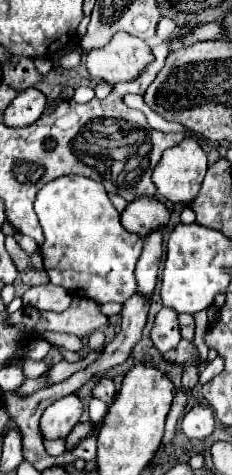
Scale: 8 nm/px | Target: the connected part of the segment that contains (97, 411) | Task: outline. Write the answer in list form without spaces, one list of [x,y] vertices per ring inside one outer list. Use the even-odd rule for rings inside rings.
[[[93,398],[93,400],[89,402],[89,414],[91,414],[91,422],[93,422],[93,424],[101,422],[103,416],[107,414],[107,404],[103,404],[101,400]]]

